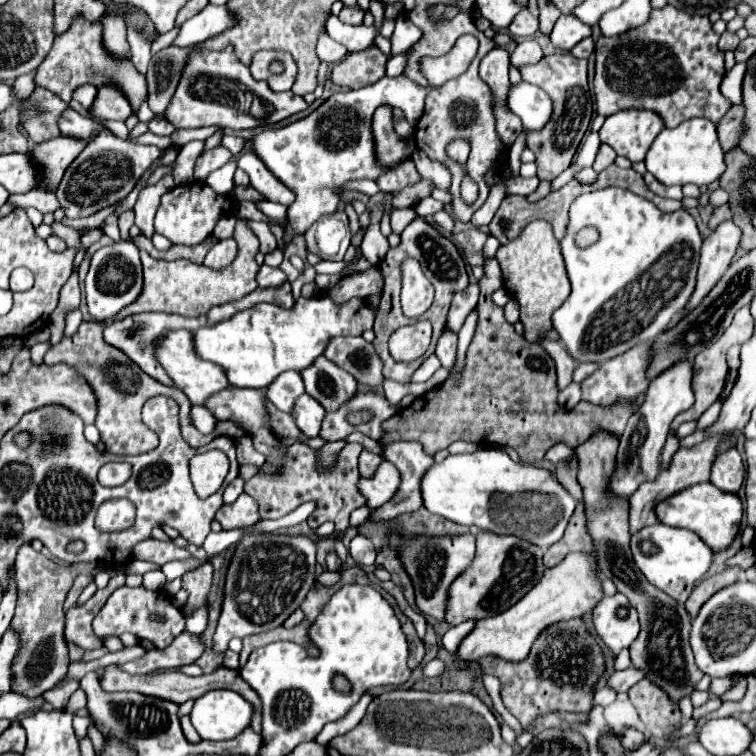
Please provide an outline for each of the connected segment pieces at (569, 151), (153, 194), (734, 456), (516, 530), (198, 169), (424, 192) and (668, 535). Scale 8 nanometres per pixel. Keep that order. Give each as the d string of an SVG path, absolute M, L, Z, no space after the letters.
M552 53L542 57L536 65L522 65L520 73L524 81L538 85L548 93L552 99L554 111L552 119L540 131L526 131L526 147L534 151L536 165L538 165L538 179L552 181L564 169L570 167L572 157L588 129L592 117L592 99L588 93L588 79L586 79L588 61L576 59L570 53Z
M176 163L170 165L170 171L162 175L162 179L154 185L148 185L140 191L140 197L134 205L134 211L136 211L136 227L140 227L140 231L146 235L147 238L151 238L154 233L154 217L156 215L156 209L160 205L160 197L162 193L170 191L174 187L174 179L172 179L172 169L174 169Z
M730 447L728 451L720 453L712 463L710 483L716 485L720 491L736 493L744 483L746 467L738 449Z
M502 449L448 455L424 473L420 489L424 507L430 513L498 535L516 535L540 549L548 549L564 535L576 507L576 499L546 469L514 463Z
M222 145L204 151L204 153L198 157L196 165L194 165L194 181L204 183L204 179L208 177L208 173L220 169L224 163L228 163L230 157L232 157L232 153L230 153L226 147L222 147Z
M422 179L420 183L412 185L412 187L404 187L404 191L394 191L392 193L392 207L400 209L400 207L414 207L418 201L430 197L434 189L434 181L430 179Z
M662 523L642 527L638 533L634 533L630 539L630 549L632 549L632 559L640 569L640 573L654 587L658 587L660 591L664 591L666 595L670 595L680 603L684 603L690 597L694 583L702 579L708 567L712 565L712 549L706 547L698 535Z

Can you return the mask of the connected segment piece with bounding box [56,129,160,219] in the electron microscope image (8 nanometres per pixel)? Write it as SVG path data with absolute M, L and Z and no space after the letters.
M104 129L104 135L100 135L100 139L92 139L92 143L88 143L86 149L70 163L58 185L56 197L64 209L64 215L70 219L88 217L124 199L134 189L142 173L150 169L150 153L160 153L158 149L154 151L152 147L154 145L138 145L120 139L112 131Z

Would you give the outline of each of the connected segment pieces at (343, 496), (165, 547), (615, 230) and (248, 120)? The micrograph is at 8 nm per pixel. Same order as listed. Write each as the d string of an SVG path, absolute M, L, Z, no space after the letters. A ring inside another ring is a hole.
M294 443L286 449L282 465L274 473L256 473L244 487L248 495L252 495L260 505L262 519L278 519L292 511L297 506L310 500L317 502L314 513L310 515L312 525L322 525L324 521L332 521L336 525L334 533L340 533L350 526L350 513L364 505L364 497L358 493L356 483L360 479L358 473L358 455L362 451L360 443L348 443L340 457L338 465L332 471L320 473L316 469L316 455L314 449L310 449L304 443Z
M146 539L144 543L136 543L136 551L132 551L132 561L150 561L156 565L164 565L172 559L188 559L190 553L186 549L176 547L170 541L158 541L158 539Z
M606 187L580 195L572 203L568 217L566 235L560 245L568 279L572 281L572 293L552 315L552 327L574 361L604 363L616 355L622 355L634 345L652 341L688 303L696 287L702 237L688 211L678 209L674 213L662 213L650 201L620 187ZM588 225L594 225L600 231L600 241L588 249L578 249L574 245L574 235Z
M230 47L224 51L192 49L188 53L188 63L184 65L180 83L164 117L176 129L188 127L210 127L218 125L222 129L254 129L260 125L272 125L304 111L308 105L302 97L288 93L274 93L266 81L256 81L250 69L240 63Z

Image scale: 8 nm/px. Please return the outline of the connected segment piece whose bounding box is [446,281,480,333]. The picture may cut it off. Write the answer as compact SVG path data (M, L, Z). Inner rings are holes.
M472 281L464 291L454 295L452 305L450 305L450 313L448 313L448 325L446 325L450 331L454 331L454 333L460 331L460 327L466 321L466 317L470 315L470 311L478 303L478 295L480 295L478 281Z

